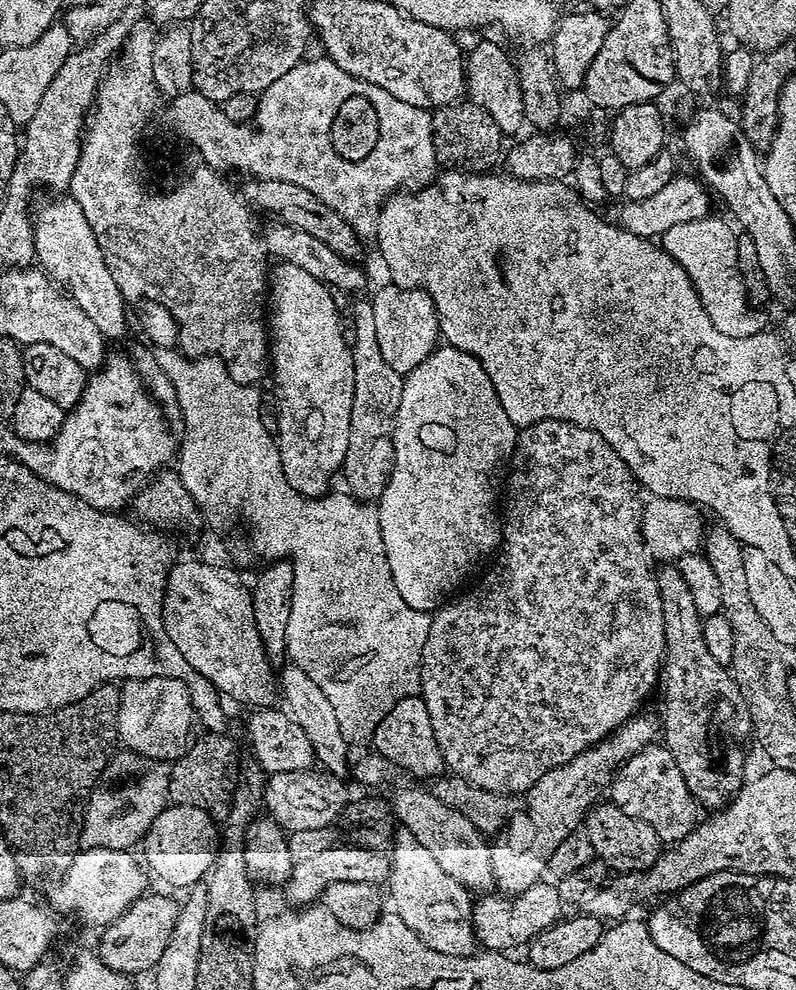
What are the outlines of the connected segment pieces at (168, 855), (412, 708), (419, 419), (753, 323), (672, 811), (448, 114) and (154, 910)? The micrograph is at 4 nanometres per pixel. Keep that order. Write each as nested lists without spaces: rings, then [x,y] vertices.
[[[172,804],[164,807],[142,839],[142,860],[151,875],[182,890],[188,890],[192,885],[201,883],[214,867],[212,824],[213,817],[194,806]]]
[[[419,694],[402,698],[393,708],[389,708],[384,717],[376,721],[371,736],[371,747],[391,760],[397,769],[405,768],[412,776],[427,778],[438,777],[445,771],[442,750],[434,738],[434,726],[430,726],[426,702]]]
[[[435,347],[424,361],[419,362],[418,366],[403,377],[403,382],[396,428],[392,435],[392,442],[395,446],[395,468],[392,470],[392,475],[384,492],[378,499],[380,529],[382,530],[382,542],[386,550],[386,558],[390,562],[390,574],[394,578],[394,586],[398,586],[398,594],[402,594],[404,601],[414,610],[432,614],[445,603],[446,598],[451,597],[457,591],[455,588],[463,582],[464,575],[483,556],[489,555],[488,557],[491,557],[497,551],[502,539],[502,516],[498,508],[496,512],[496,488],[492,485],[492,479],[496,476],[496,467],[503,460],[505,463],[511,457],[516,446],[518,429],[516,425],[510,422],[510,418],[506,418],[506,410],[502,408],[502,402],[494,390],[494,382],[490,382],[490,374],[486,374],[482,362],[462,348]]]
[[[708,223],[670,226],[670,230],[666,230],[663,234],[662,247],[670,254],[670,258],[678,262],[678,266],[682,266],[682,270],[686,270],[703,309],[722,334],[730,337],[753,336],[763,331],[764,324],[754,314],[755,309],[745,294],[742,274],[738,272],[737,233],[732,232],[731,223],[730,225]]]
[[[660,742],[649,744],[618,769],[612,777],[610,800],[635,820],[646,822],[646,826],[653,828],[664,842],[683,840],[698,823],[696,799],[692,797],[678,762],[674,762],[670,750]]]
[[[457,102],[447,104],[432,112],[432,137],[437,161],[445,169],[459,170],[469,174],[484,174],[487,168],[492,168],[502,156],[500,139],[502,133],[498,122],[486,114],[476,104],[471,102]]]
[[[145,894],[133,902],[132,907],[121,914],[112,924],[109,924],[99,934],[100,961],[110,970],[133,974],[132,972],[151,973],[162,957],[167,942],[174,931],[181,905],[168,896],[152,896]]]

